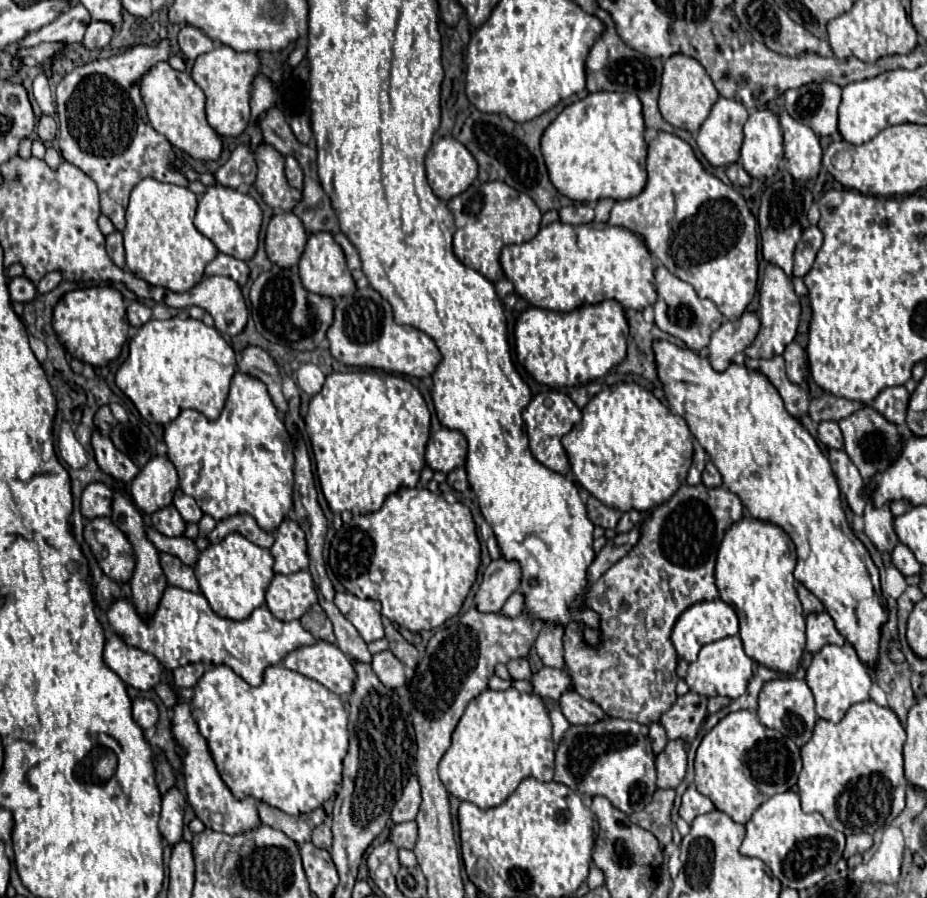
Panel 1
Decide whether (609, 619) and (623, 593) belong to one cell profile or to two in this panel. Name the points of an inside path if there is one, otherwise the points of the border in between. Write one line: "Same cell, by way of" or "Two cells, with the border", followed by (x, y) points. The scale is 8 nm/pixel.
Same cell, by way of (615, 606)

